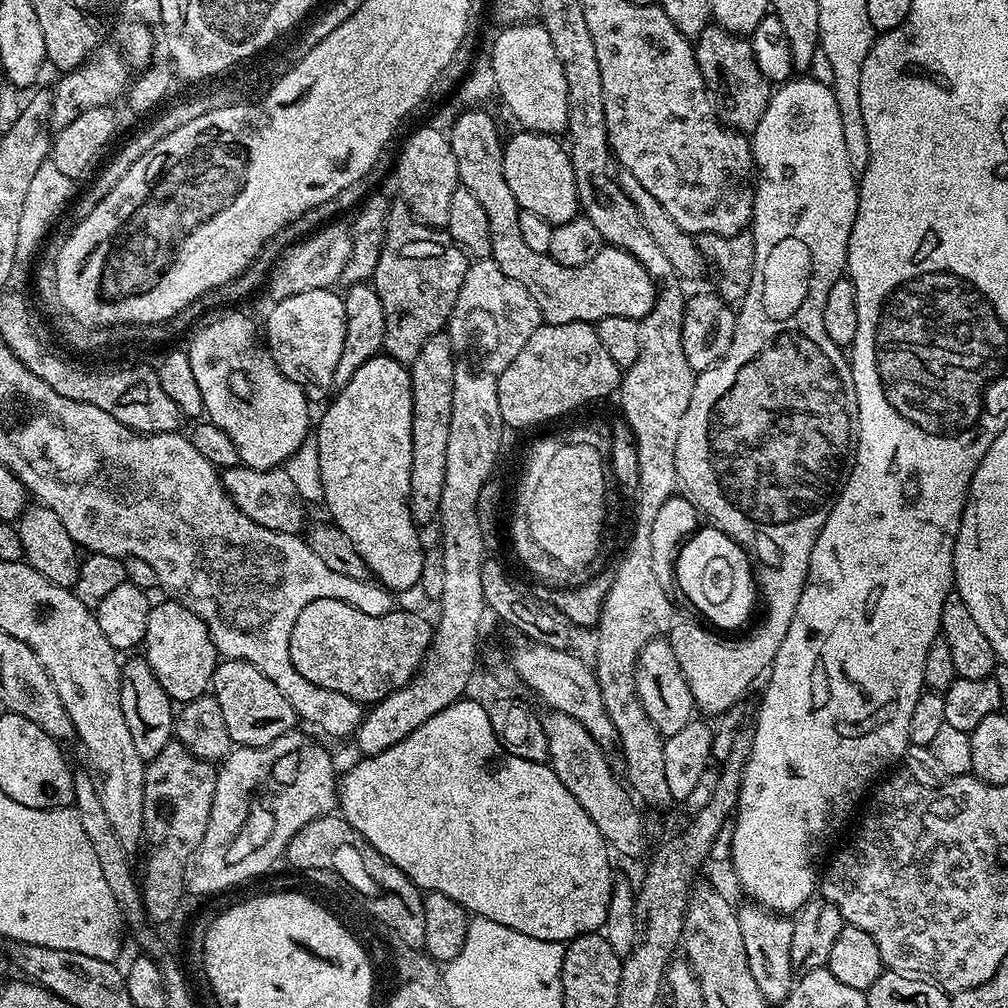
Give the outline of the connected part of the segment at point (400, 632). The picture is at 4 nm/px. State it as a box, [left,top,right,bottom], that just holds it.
[290,598,433,706]

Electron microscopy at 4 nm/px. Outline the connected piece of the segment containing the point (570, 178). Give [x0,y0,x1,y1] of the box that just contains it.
[504,130,580,226]

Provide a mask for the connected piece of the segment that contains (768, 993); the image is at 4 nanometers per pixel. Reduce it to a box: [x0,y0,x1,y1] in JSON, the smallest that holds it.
[736,907,794,1006]

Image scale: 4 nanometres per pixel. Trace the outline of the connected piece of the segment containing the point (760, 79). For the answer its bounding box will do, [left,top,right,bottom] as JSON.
[694,26,774,133]

